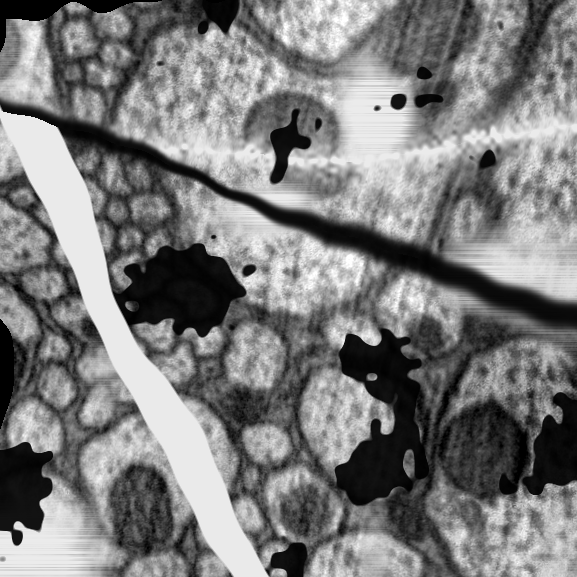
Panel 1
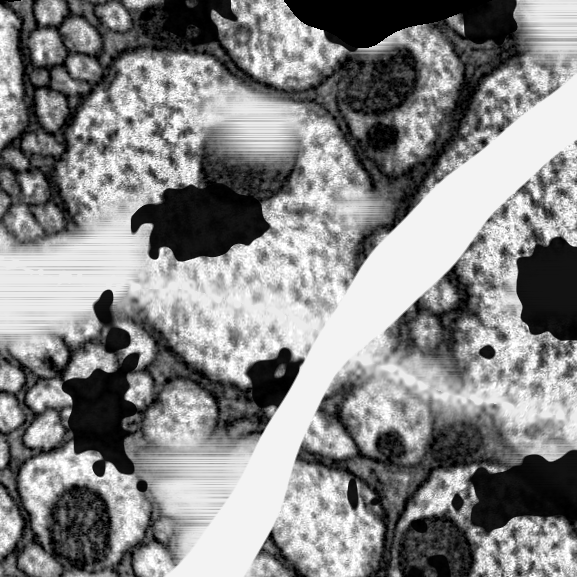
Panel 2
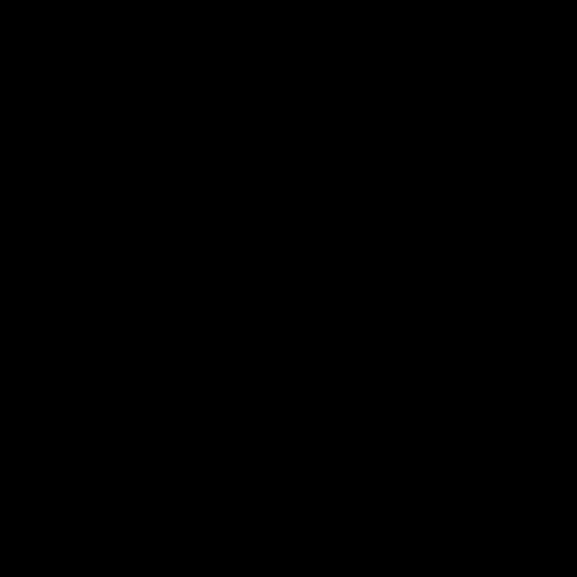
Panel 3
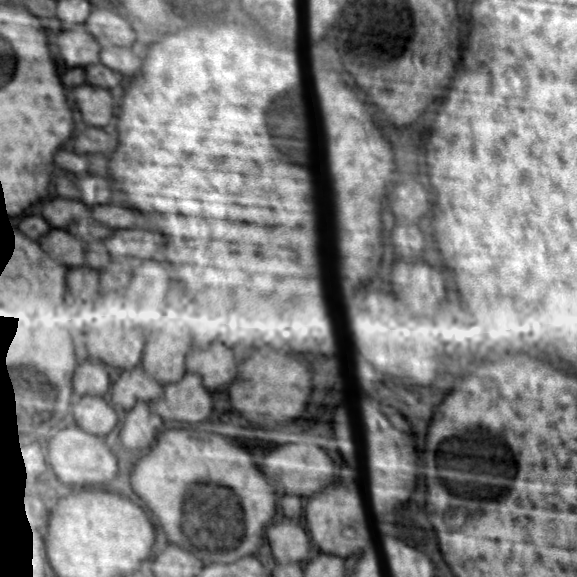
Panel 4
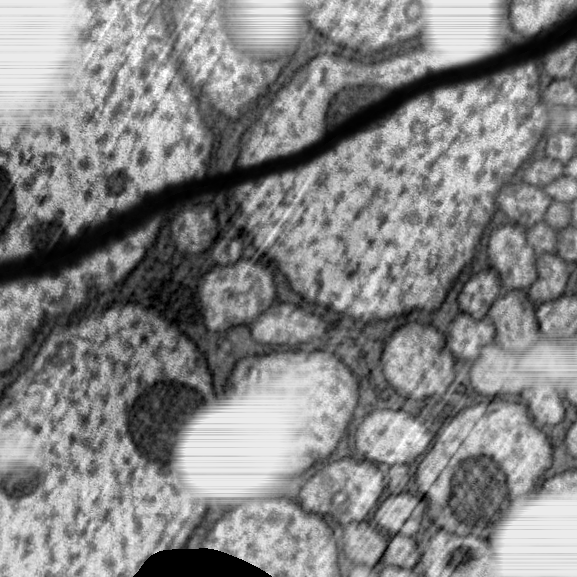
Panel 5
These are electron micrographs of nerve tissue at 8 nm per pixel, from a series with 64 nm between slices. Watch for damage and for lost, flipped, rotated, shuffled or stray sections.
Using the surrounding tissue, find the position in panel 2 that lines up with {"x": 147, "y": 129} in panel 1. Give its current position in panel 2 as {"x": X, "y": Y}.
{"x": 106, "y": 133}

